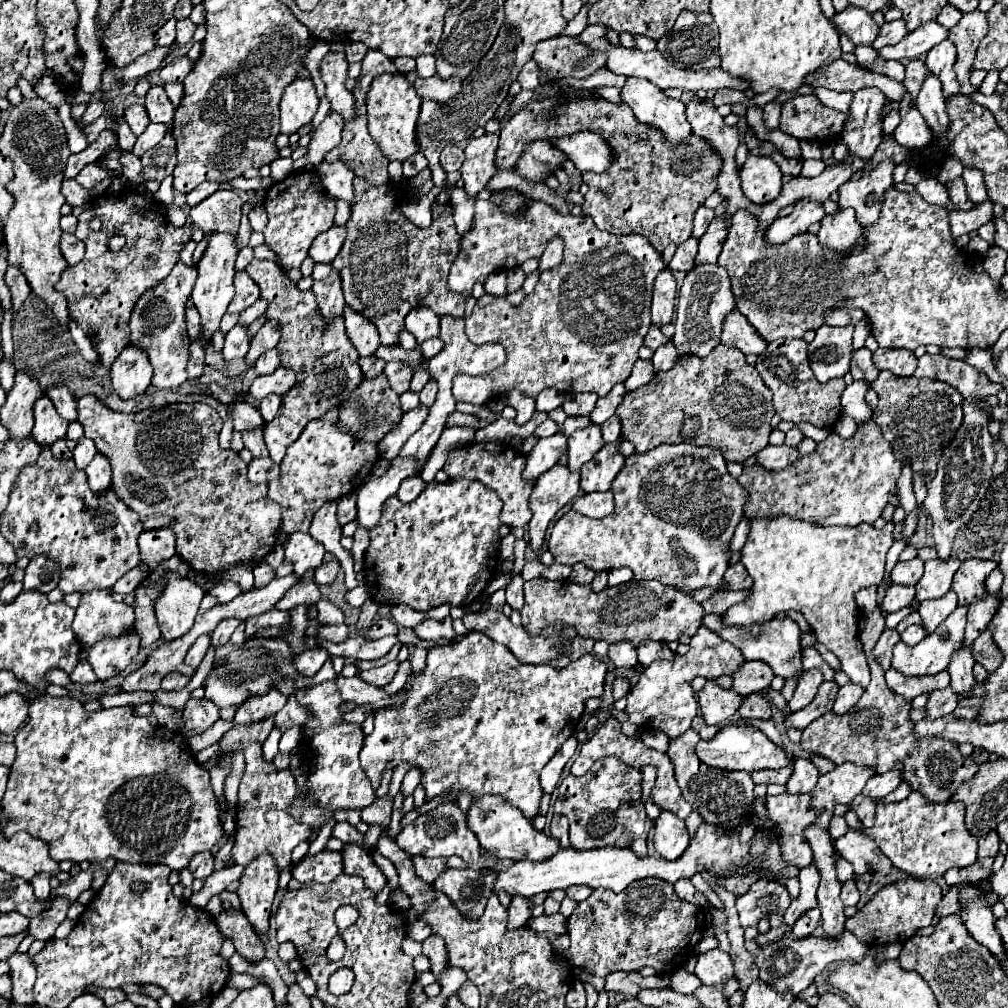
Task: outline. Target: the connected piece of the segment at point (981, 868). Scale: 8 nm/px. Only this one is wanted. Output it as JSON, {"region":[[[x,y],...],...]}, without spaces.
{"region":[[[976,859],[970,867],[966,869],[950,869],[944,875],[944,881],[948,885],[958,885],[958,883],[976,883],[982,879],[988,879],[992,875],[992,863],[994,859]]]}

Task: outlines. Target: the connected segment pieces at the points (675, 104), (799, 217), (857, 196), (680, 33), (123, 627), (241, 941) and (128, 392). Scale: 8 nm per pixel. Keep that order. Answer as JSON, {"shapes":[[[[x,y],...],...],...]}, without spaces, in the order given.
{"shapes":[[[[628,79],[622,87],[622,101],[628,103],[638,121],[658,129],[668,145],[686,143],[692,127],[684,115],[684,103],[668,99],[662,89],[646,79]]],[[[802,201],[794,205],[794,211],[786,217],[778,217],[764,233],[764,239],[768,245],[782,245],[794,235],[802,235],[808,225],[820,221],[824,217],[824,209],[820,203],[814,201]]],[[[886,159],[876,169],[870,169],[868,177],[858,179],[858,181],[846,181],[838,189],[840,193],[838,207],[840,209],[852,207],[856,211],[856,221],[864,229],[874,225],[880,217],[884,193],[888,187],[894,185],[892,171],[894,171],[894,163]]],[[[682,11],[674,23],[674,27],[658,39],[656,45],[658,51],[662,51],[664,59],[670,61],[674,67],[682,69],[706,69],[706,67],[720,67],[720,55],[718,55],[718,27],[710,13],[692,13]]],[[[98,589],[84,593],[72,623],[76,641],[82,649],[106,637],[120,637],[134,629],[136,617],[130,605],[116,603],[108,591]]],[[[226,909],[214,917],[218,929],[222,935],[226,935],[236,951],[246,957],[248,961],[258,961],[264,957],[264,945],[262,939],[256,935],[256,931],[250,927],[246,915],[240,909]]],[[[128,345],[112,363],[110,379],[120,399],[136,399],[146,393],[152,379],[152,367],[146,353]]]]}

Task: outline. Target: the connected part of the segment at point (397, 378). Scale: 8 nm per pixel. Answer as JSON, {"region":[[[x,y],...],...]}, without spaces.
{"region":[[[394,361],[394,363],[386,363],[386,367],[384,367],[384,375],[386,375],[386,379],[388,379],[390,389],[392,389],[394,393],[400,395],[400,393],[408,391],[414,371],[412,371],[406,363]]]}

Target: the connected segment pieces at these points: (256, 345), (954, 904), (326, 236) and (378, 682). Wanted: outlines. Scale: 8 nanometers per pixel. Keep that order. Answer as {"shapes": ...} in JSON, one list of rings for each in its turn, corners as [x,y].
{"shapes":[[[[266,323],[266,325],[252,337],[252,341],[250,341],[250,349],[248,349],[246,357],[244,357],[244,359],[246,359],[246,367],[252,369],[254,363],[258,361],[258,357],[260,357],[262,353],[266,353],[268,349],[274,349],[276,343],[278,343],[278,325]]],[[[950,887],[948,893],[942,897],[942,901],[938,903],[936,907],[936,913],[940,917],[946,917],[946,915],[952,915],[956,911],[960,911],[962,903],[960,903],[960,889],[958,887]]],[[[330,227],[322,235],[318,235],[310,247],[310,257],[318,263],[332,263],[338,255],[342,243],[346,239],[346,227]]],[[[394,659],[394,661],[388,661],[386,665],[382,665],[382,667],[376,667],[376,669],[370,669],[370,671],[362,671],[360,679],[364,679],[370,685],[384,687],[384,685],[388,685],[392,681],[396,669],[398,669],[398,661]]]]}

